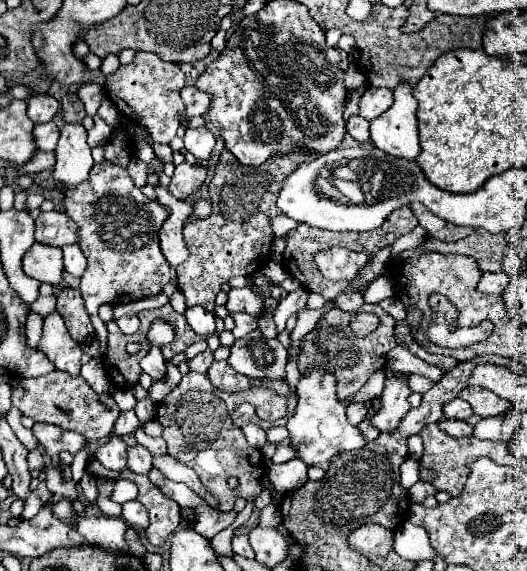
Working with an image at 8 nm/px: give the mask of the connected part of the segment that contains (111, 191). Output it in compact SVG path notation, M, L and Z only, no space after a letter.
M99 162L91 168L85 182L65 194L65 212L77 222L81 250L87 258L85 274L81 276L81 296L92 319L100 343L96 359L103 362L107 352L107 329L99 327L98 310L101 304L125 304L155 296L167 282L177 282L175 268L169 266L159 250L159 228L167 218L167 210L151 202L131 180L123 166Z

